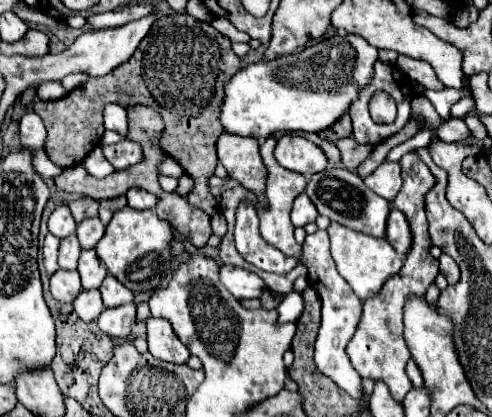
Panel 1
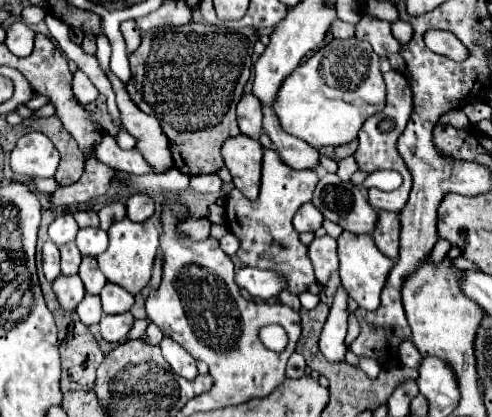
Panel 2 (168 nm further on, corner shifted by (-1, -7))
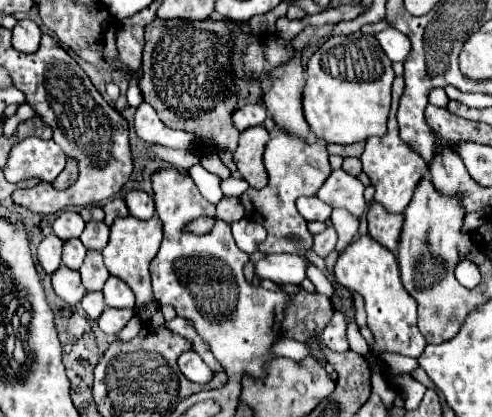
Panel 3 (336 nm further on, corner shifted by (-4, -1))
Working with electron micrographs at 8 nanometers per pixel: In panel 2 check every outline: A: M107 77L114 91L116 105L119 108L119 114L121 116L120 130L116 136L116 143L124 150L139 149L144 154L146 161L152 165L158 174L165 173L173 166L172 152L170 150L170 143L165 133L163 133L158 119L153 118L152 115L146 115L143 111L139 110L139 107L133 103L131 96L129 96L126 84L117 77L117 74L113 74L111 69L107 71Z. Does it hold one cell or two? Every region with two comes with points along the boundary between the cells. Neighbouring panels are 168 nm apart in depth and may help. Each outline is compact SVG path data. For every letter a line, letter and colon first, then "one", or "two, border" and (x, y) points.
A: two, border (120, 127), (127, 130), (137, 140), (136, 147)

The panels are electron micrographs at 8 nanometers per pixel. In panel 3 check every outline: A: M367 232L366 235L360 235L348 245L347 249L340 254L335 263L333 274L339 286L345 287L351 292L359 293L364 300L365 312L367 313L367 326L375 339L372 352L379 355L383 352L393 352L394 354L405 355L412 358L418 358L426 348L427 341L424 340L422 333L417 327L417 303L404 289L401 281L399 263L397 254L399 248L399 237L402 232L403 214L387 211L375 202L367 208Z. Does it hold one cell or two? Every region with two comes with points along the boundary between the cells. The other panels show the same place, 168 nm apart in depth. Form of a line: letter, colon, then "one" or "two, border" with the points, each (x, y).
A: two, border (368, 232), (375, 240), (395, 255)

